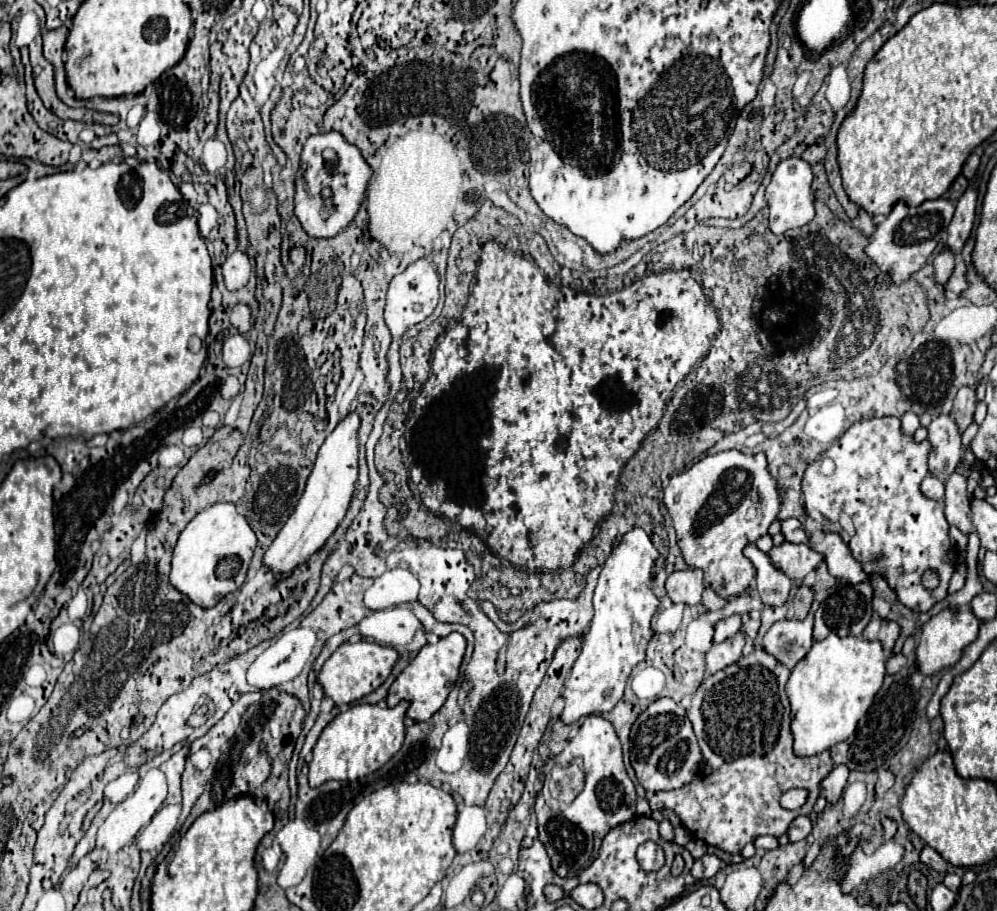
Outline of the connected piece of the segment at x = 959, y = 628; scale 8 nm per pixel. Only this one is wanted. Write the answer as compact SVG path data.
M957 607L957 609L943 609L941 613L933 615L921 629L919 645L915 649L915 661L923 675L933 675L941 669L955 665L967 645L971 645L979 635L981 621L975 617L971 607Z

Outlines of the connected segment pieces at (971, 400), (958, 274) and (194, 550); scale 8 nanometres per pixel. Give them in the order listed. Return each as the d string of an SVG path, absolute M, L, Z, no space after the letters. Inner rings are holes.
M961 387L953 401L953 413L955 413L955 421L957 421L957 427L961 433L971 425L975 405L977 405L975 391L971 387Z
M957 255L957 257L955 257L955 271L953 271L953 277L951 277L949 283L947 283L947 289L953 291L955 295L961 295L961 293L967 291L967 287L969 287L965 273L967 273L967 267L965 267L961 255Z
M217 503L201 511L179 535L171 561L171 585L195 605L209 609L241 587L257 537L233 503Z

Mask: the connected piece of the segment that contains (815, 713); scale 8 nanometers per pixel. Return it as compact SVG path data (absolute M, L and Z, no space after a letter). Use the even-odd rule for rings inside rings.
M831 633L823 641L815 641L809 653L791 670L791 677L785 687L791 701L791 731L795 737L793 751L801 757L817 755L853 735L857 729L857 721L869 711L877 691L881 689L883 677L885 653L879 641L867 641L863 637L837 637L835 633Z

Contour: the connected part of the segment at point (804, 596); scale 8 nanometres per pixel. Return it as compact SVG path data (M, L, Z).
M801 585L795 593L795 599L793 599L793 605L795 605L795 619L803 619L809 609L811 609L811 603L813 603L813 589L807 587L807 585Z

